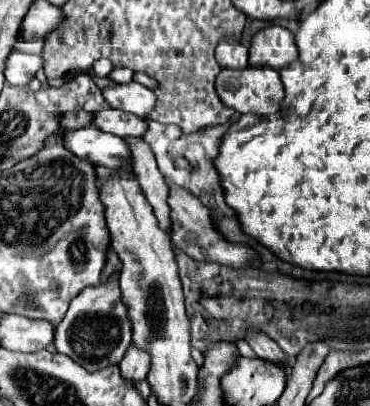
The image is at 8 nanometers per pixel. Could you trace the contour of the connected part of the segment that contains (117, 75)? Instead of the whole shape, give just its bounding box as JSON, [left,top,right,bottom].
[107,67,133,83]

